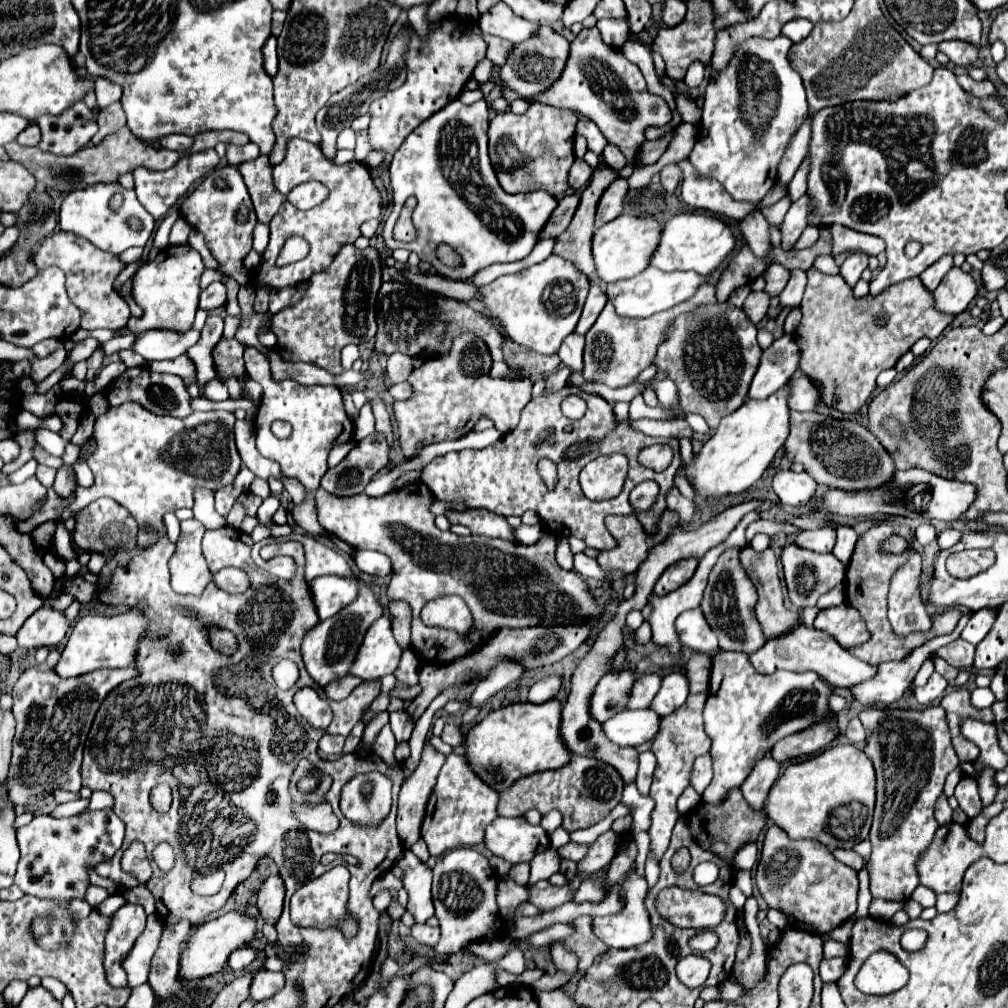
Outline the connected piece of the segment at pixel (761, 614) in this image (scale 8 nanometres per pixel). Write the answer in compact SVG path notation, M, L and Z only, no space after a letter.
M747 546L741 554L739 554L739 560L741 560L741 566L745 568L749 580L755 584L757 588L757 594L759 594L759 600L755 604L755 614L757 614L757 620L759 624L763 626L763 634L767 638L773 638L777 634L783 634L785 630L789 630L791 626L795 626L801 618L797 612L789 612L785 606L783 606L783 592L781 592L781 582L779 582L779 576L777 576L777 558L773 554L771 548L767 548L765 552L755 552L751 546Z

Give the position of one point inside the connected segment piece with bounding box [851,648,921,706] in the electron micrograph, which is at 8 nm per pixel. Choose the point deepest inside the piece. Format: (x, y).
(894, 678)

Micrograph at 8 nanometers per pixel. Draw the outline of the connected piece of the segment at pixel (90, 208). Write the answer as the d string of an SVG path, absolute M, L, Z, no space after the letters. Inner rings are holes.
M97 184L97 186L89 186L85 190L79 192L71 192L65 196L63 204L61 204L61 212L59 212L59 226L65 232L73 232L77 236L87 238L89 242L93 242L97 248L111 252L111 254L121 254L123 250L131 248L131 246L145 246L147 240L151 238L153 230L155 230L155 220L153 216L141 206L141 202L135 196L135 190L125 190L121 184ZM115 194L123 194L123 204L119 210L111 210L109 200ZM129 212L143 212L143 230L141 232L133 232L127 226L127 218Z

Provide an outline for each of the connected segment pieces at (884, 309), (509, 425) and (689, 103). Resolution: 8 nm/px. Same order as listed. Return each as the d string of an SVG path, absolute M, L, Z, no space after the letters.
M813 266L807 270L807 278L809 282L799 304L803 318L793 332L793 338L801 350L799 370L815 382L819 400L829 408L841 410L843 414L857 414L875 390L875 378L879 376L879 372L893 368L897 360L903 354L907 354L919 338L925 336L935 340L953 320L947 314L937 314L937 310L933 310L933 294L921 284L919 278L897 282L877 296L867 294L863 298L855 298L853 288L847 286L847 282L841 276L821 274Z
M463 334L461 338L453 340L453 348L445 358L437 358L433 362L423 362L419 368L415 368L408 376L407 381L414 389L413 398L405 402L395 402L393 404L393 414L399 426L399 446L405 454L405 458L413 458L415 450L419 446L427 446L433 442L443 442L443 440L459 440L461 436L469 434L473 430L473 422L477 418L487 416L495 422L497 430L509 432L517 426L519 414L525 408L525 404L531 400L531 380L497 380L489 376L491 368L491 356L485 346L485 342L477 342L473 334Z
M679 92L675 94L675 100L677 100L677 110L679 110L683 122L695 124L701 120L701 108L697 106L697 100L693 100L687 94L679 94Z

